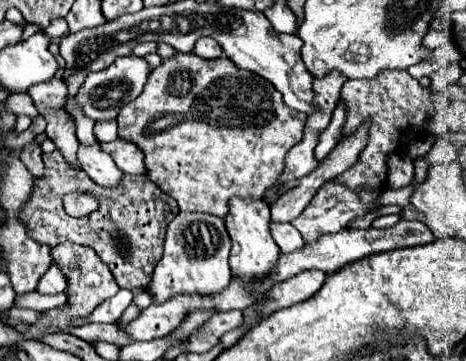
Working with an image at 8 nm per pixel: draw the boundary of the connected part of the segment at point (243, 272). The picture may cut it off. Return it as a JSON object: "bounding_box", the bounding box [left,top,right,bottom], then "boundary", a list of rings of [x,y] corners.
{"bounding_box":[226,198,280,282],"boundary":[[[242,198],[230,200],[230,212],[226,216],[226,228],[232,238],[232,252],[230,252],[230,268],[236,278],[242,282],[262,282],[276,274],[280,248],[276,246],[270,234],[270,206],[264,200],[244,202]]]}

